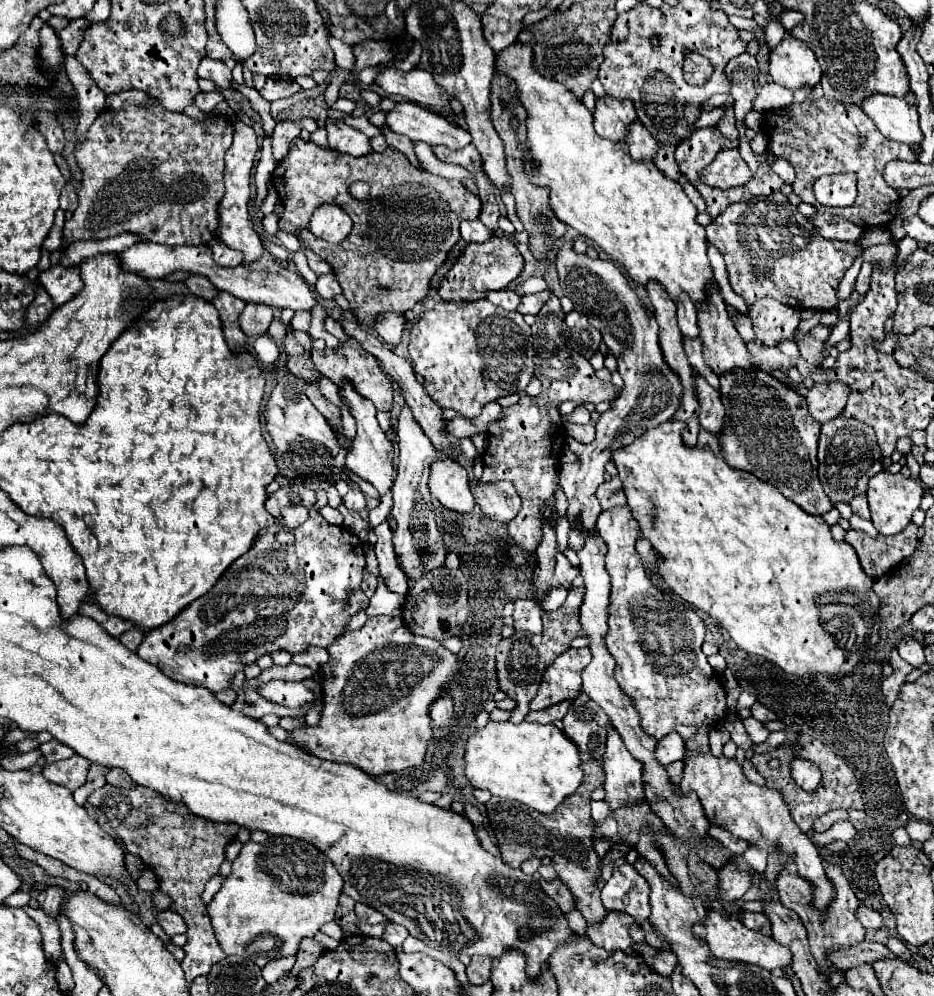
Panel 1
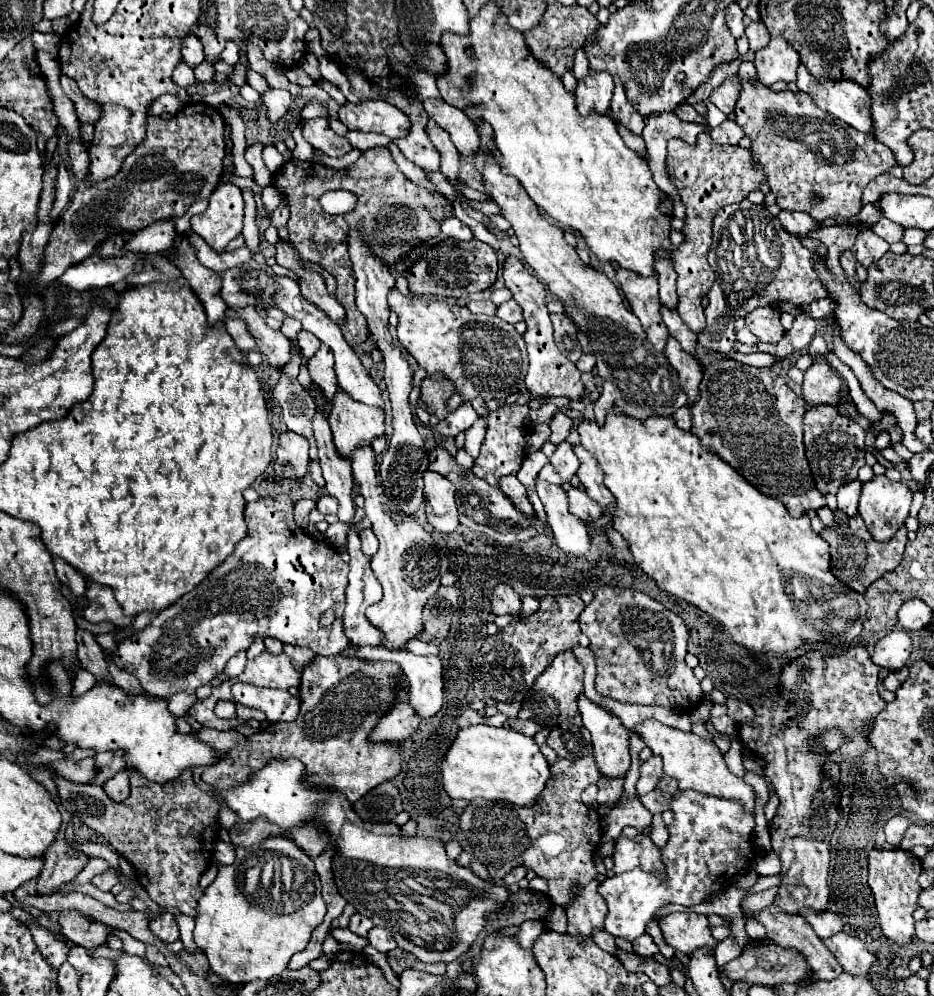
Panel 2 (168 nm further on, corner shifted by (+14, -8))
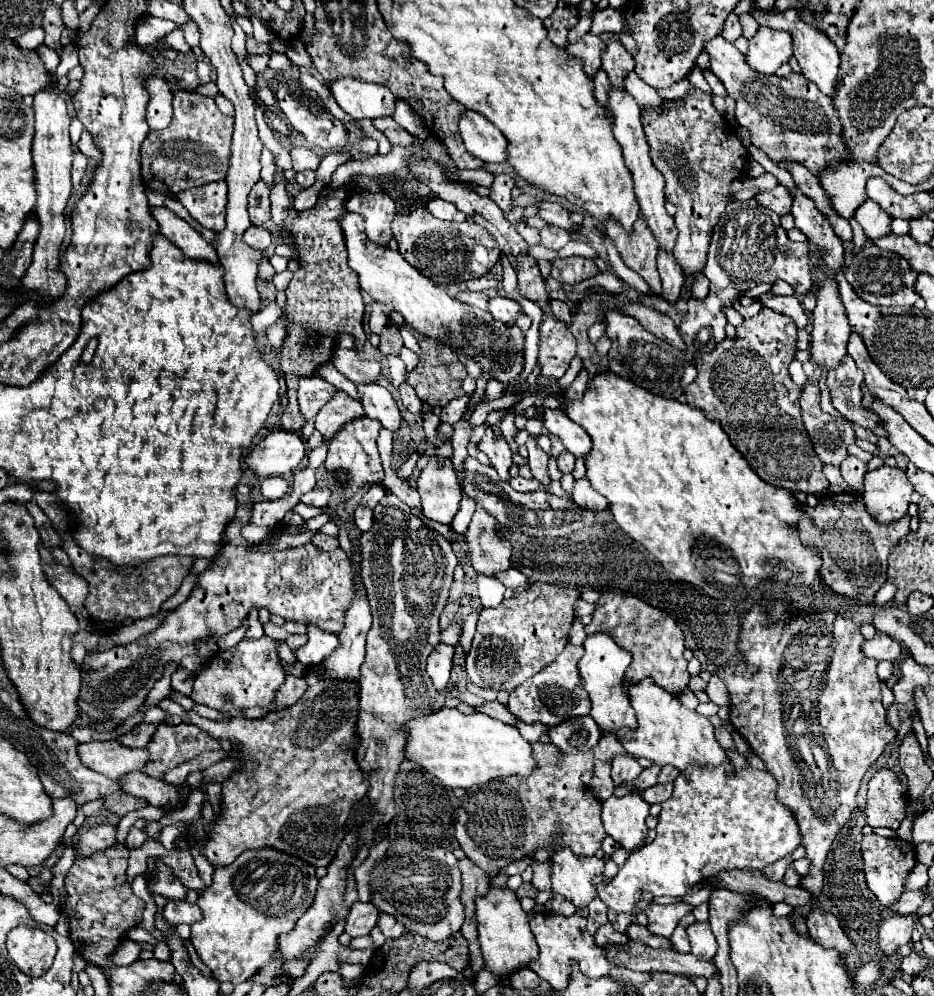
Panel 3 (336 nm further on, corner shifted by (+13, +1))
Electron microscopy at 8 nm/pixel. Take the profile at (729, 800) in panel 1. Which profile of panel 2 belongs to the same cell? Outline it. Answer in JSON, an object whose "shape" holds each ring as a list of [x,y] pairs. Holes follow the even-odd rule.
{"shape":[[[646,720],[636,726],[636,732],[642,736],[642,740],[650,746],[654,754],[660,754],[664,760],[664,774],[678,780],[680,790],[696,790],[702,794],[710,794],[716,798],[728,798],[742,804],[742,810],[746,814],[754,814],[756,808],[756,794],[752,786],[748,786],[744,780],[734,776],[724,762],[724,756],[720,750],[702,738],[698,738],[692,732],[682,732],[676,728],[668,728],[656,720]]]}

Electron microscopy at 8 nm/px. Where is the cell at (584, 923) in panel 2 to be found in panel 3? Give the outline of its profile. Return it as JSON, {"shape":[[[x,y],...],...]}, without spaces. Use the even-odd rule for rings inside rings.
{"shape":[[[561,847],[549,855],[553,891],[569,899],[577,909],[587,907],[597,889],[591,885],[591,877],[603,873],[605,861],[597,855],[581,857],[569,847]]]}

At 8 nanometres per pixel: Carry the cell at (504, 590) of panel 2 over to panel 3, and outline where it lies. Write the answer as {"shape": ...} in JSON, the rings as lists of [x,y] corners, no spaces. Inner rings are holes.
{"shape":[[[481,505],[475,509],[465,541],[469,545],[471,565],[475,571],[495,577],[499,571],[511,567],[511,543],[505,537],[505,529]]]}

